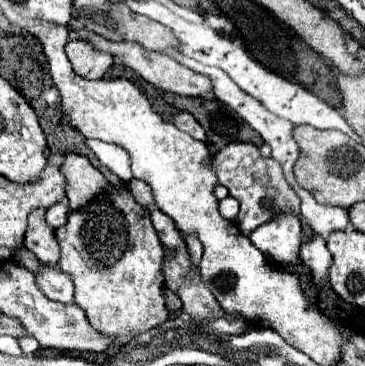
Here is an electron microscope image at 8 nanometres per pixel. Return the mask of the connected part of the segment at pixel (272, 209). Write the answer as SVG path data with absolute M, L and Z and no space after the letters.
M231 143L225 149L221 149L213 157L213 169L217 171L219 183L229 189L229 195L235 197L241 203L241 211L235 219L237 227L243 235L253 233L261 223L269 221L273 215L283 211L285 207L291 207L299 216L302 223L303 234L307 237L312 235L312 230L300 213L300 199L297 199L295 191L289 187L289 183L283 177L281 165L275 159L261 157L259 149L249 143Z

